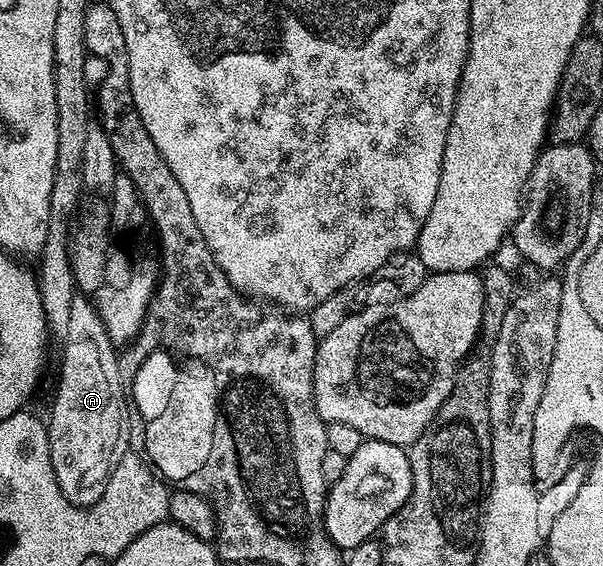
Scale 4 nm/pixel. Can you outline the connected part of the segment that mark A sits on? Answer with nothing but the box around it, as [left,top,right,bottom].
[46,295,132,509]

